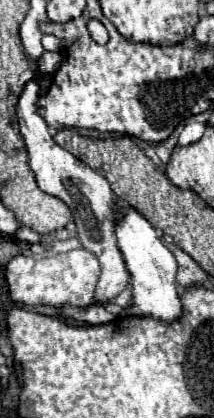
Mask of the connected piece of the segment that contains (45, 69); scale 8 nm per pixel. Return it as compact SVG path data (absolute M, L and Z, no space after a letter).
M44 51L44 55L38 59L38 67L40 67L40 73L54 73L58 67L60 67L60 53L48 53Z

